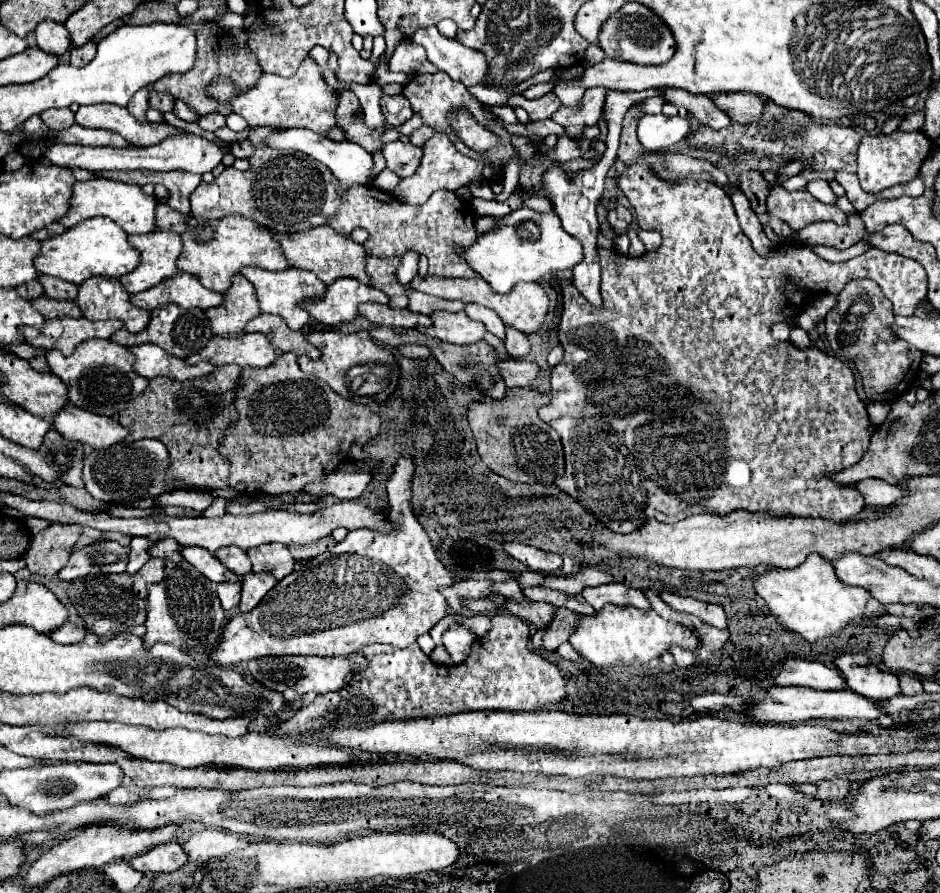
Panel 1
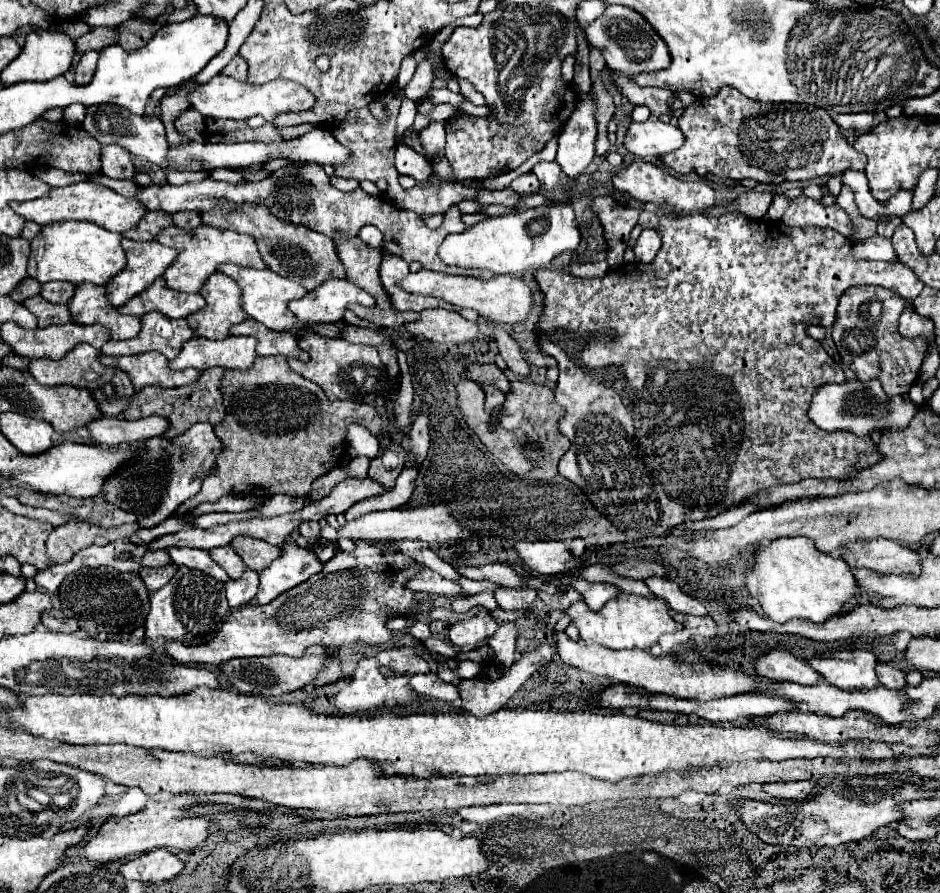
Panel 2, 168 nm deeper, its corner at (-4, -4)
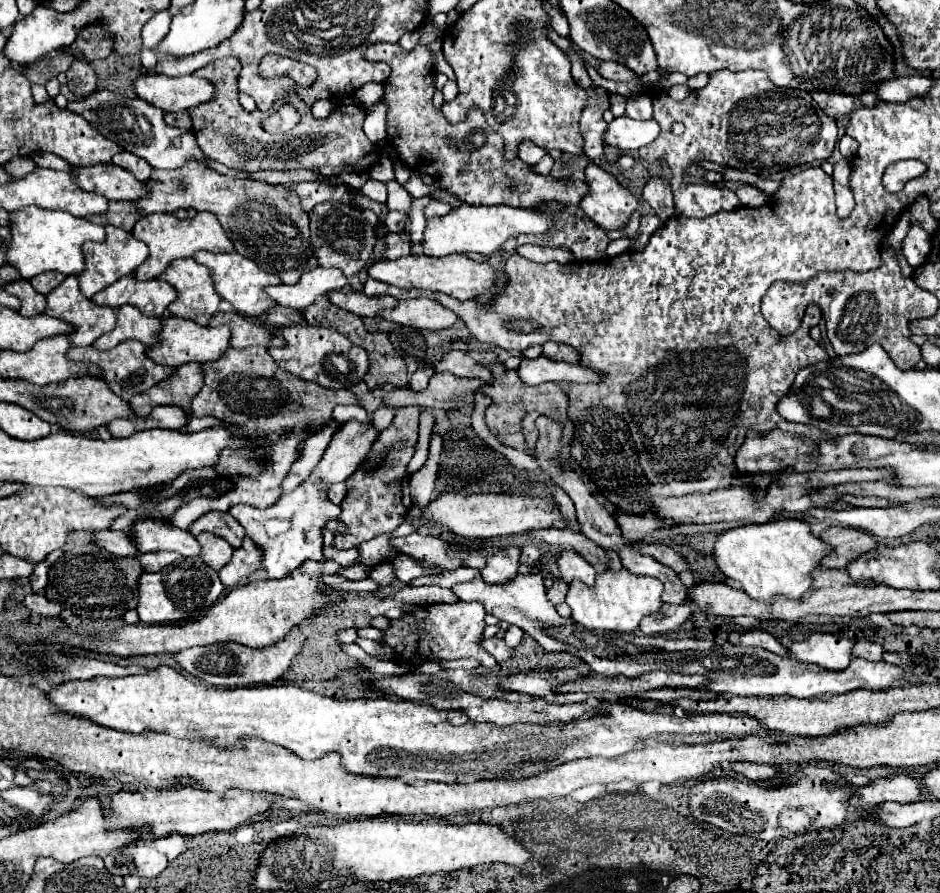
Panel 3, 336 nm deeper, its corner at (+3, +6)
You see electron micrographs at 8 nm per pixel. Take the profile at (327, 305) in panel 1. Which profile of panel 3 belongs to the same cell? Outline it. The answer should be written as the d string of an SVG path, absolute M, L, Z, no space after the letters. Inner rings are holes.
M315 268L299 278L297 284L277 284L267 286L267 296L275 300L279 306L287 306L293 310L303 310L315 302L317 296L327 294L329 290L341 290L347 286L347 278L337 268Z

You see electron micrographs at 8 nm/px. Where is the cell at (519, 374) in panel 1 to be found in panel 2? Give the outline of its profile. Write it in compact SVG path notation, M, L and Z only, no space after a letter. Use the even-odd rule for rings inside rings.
M470 364L468 378L478 382L480 386L496 384L504 394L510 392L510 380L506 378L504 370L500 370L496 364Z

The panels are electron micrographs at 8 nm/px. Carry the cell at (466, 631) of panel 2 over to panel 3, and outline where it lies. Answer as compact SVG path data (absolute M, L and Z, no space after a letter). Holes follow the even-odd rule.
M479 602L457 604L415 604L413 612L391 620L387 630L381 630L381 644L391 648L391 654L381 660L395 660L401 664L421 665L425 660L457 660L475 658L483 666L496 666L497 661L483 646L485 610Z

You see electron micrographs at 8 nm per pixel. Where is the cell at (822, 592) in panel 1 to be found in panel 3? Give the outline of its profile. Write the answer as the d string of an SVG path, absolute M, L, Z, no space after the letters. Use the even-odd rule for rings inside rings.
M775 518L767 524L749 524L725 530L713 548L719 570L741 584L747 596L761 602L771 602L775 594L801 598L811 586L811 572L831 548L821 538L811 534L807 522L793 518Z

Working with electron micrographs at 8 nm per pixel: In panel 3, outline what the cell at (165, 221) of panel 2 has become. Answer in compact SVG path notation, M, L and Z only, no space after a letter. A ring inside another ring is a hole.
M109 202L107 214L91 214L91 218L87 218L87 220L101 224L101 226L111 224L111 226L131 232L139 218L141 218L141 214L137 212L137 208L131 202Z

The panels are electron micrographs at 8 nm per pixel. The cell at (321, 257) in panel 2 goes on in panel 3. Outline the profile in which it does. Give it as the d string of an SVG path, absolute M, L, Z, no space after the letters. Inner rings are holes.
M195 160L185 162L179 170L153 170L145 184L149 194L135 200L141 214L175 212L179 208L217 214L237 254L251 258L265 272L279 274L285 284L295 284L303 272L317 268L317 258L309 240L309 216L301 210L299 196L291 194L285 186L223 176Z

